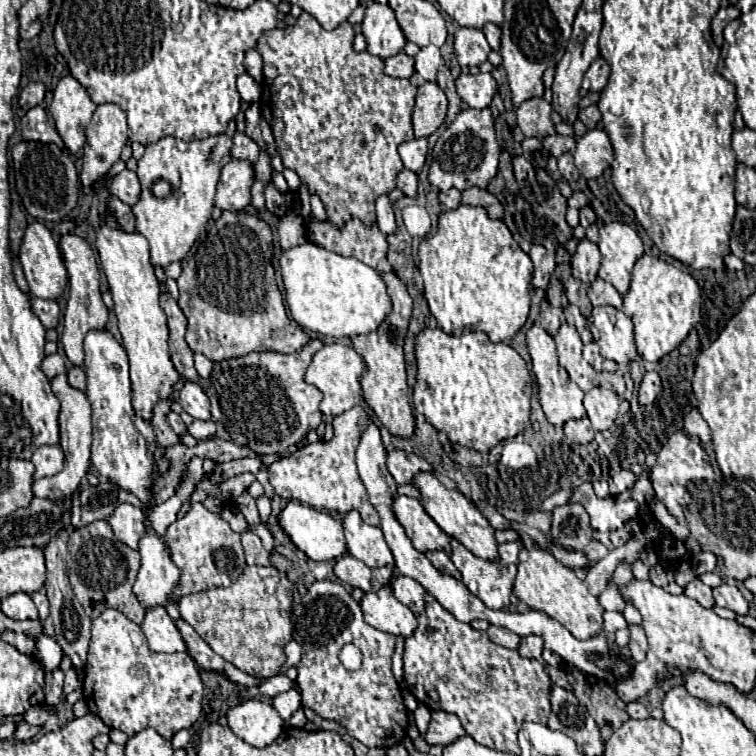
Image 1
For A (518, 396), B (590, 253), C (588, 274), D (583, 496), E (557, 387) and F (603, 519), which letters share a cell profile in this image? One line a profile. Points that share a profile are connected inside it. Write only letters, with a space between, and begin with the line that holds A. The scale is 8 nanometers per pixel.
A
B C
D F
E

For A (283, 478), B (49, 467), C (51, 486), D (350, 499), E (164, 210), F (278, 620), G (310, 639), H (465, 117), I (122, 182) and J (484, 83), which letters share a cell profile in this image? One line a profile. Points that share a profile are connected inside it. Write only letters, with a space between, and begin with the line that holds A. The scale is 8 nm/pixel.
A D
B
C
E
F
G
H
I
J

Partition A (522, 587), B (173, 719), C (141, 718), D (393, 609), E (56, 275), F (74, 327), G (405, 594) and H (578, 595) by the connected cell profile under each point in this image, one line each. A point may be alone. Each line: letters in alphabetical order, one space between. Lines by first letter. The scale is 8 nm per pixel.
A H
B C
D
E
F
G

